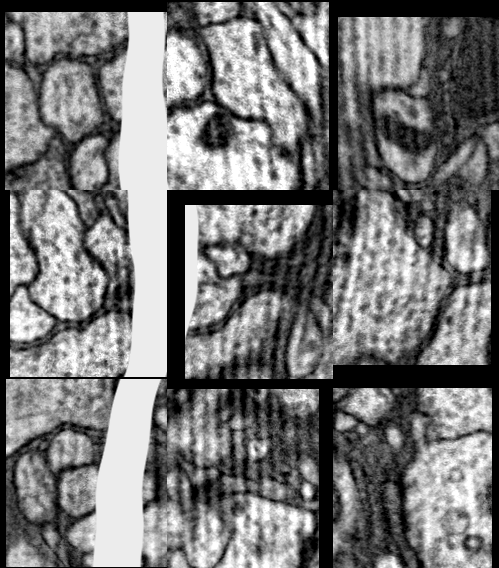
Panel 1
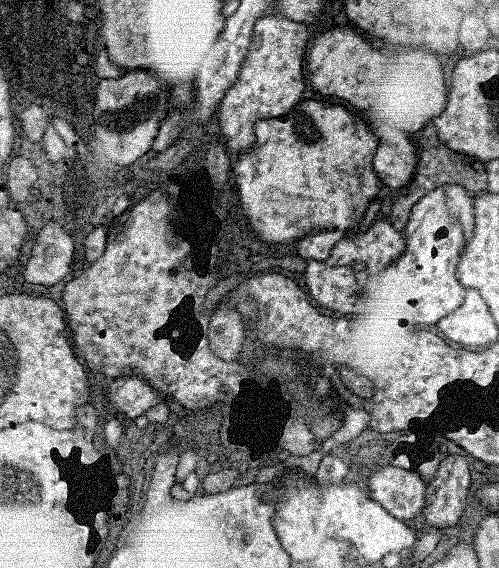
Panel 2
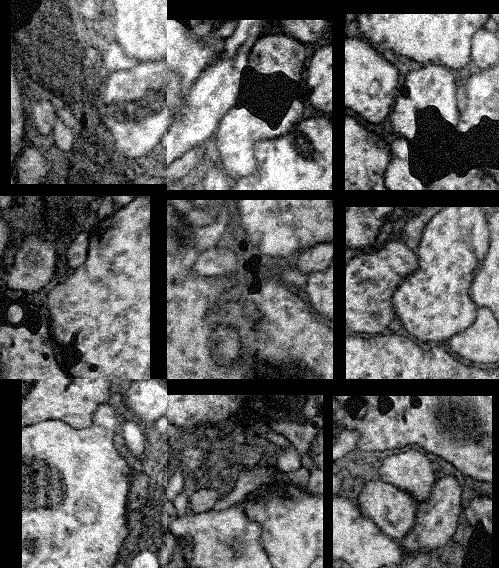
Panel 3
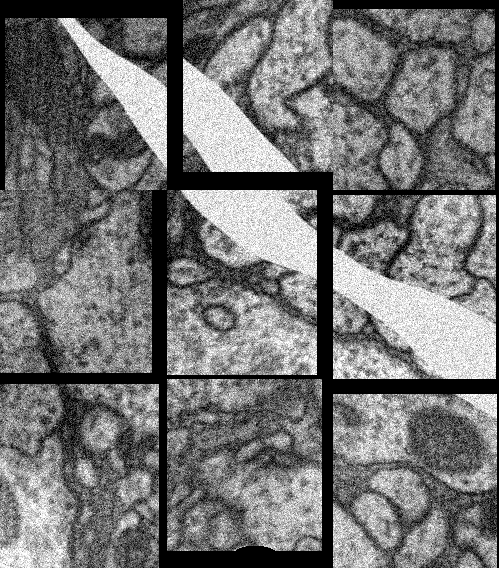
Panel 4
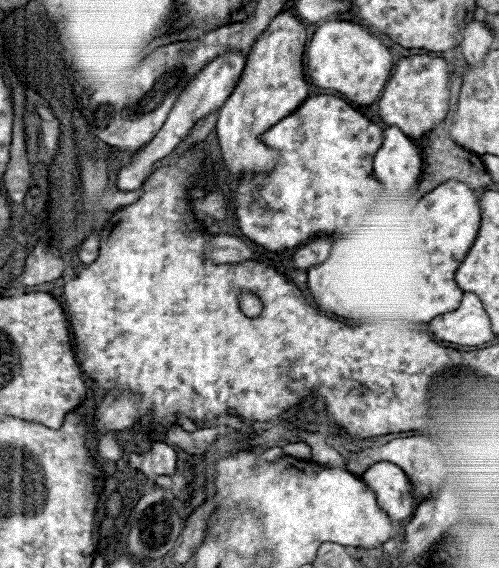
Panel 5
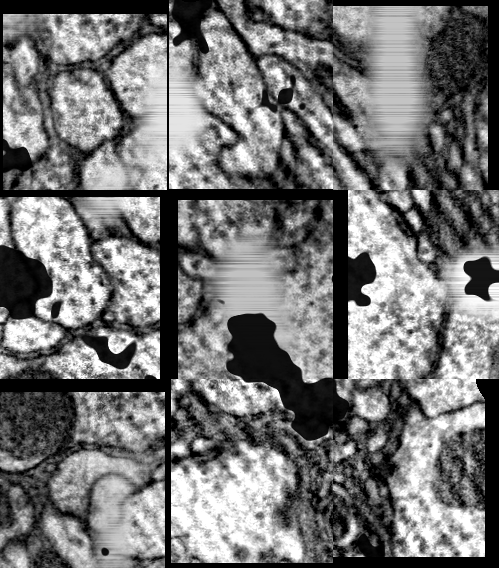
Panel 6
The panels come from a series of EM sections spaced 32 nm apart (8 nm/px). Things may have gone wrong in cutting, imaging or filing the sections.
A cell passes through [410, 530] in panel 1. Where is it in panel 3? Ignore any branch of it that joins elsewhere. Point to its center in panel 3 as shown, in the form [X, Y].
[67, 489]

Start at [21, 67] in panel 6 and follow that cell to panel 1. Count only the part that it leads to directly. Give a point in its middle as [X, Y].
[11, 42]

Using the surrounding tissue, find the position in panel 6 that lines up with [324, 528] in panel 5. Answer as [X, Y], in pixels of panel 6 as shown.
[178, 522]

